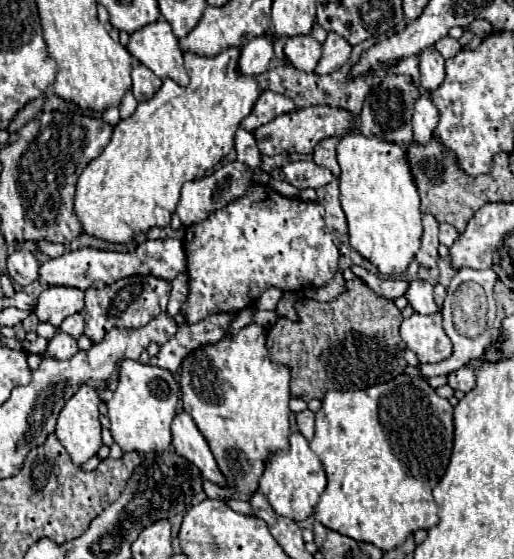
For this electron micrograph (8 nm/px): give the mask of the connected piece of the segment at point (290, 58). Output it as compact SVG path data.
M293 36L285 42L285 62L297 70L313 72L321 58L321 44L311 36Z

